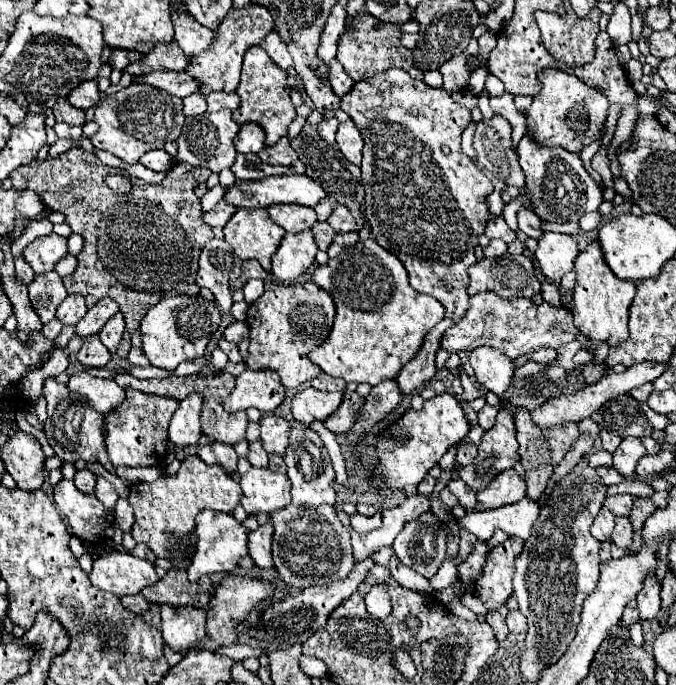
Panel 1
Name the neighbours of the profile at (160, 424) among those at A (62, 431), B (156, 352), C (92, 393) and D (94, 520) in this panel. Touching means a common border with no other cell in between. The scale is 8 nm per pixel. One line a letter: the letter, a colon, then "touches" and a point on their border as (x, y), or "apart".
A: touches (105, 438)
B: apart
C: touches (120, 404)
D: apart

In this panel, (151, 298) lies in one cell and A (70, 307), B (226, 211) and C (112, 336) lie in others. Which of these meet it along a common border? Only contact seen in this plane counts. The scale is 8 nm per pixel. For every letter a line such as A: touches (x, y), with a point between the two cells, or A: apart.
A: touches (82, 297)
B: touches (205, 221)
C: touches (122, 332)

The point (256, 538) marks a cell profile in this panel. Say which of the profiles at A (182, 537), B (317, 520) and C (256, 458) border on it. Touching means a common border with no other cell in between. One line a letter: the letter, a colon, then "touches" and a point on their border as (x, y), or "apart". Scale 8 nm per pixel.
A: apart
B: touches (271, 543)
C: apart

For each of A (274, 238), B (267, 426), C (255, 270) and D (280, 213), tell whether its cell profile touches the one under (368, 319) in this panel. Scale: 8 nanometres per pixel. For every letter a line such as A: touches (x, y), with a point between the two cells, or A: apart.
A: apart
B: apart
C: apart
D: apart

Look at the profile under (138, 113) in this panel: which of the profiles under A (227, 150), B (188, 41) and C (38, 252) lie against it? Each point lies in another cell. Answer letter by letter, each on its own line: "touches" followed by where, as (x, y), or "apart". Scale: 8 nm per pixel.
A: touches (181, 129)
B: apart
C: apart

